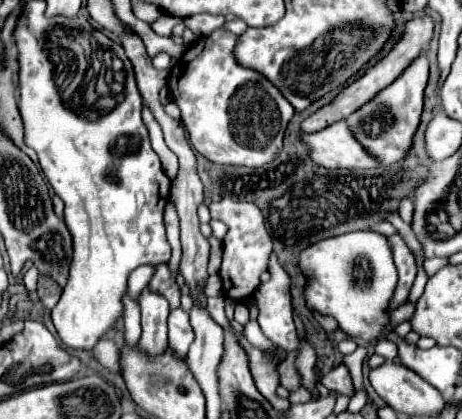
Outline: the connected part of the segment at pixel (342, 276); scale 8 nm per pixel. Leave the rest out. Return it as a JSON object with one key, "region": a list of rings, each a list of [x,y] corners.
{"region":[[[355,231],[323,239],[301,251],[299,267],[309,279],[305,287],[309,309],[313,307],[323,315],[335,317],[339,327],[351,337],[361,337],[365,341],[379,339],[389,321],[385,309],[397,285],[397,269],[387,237],[371,231]]]}

